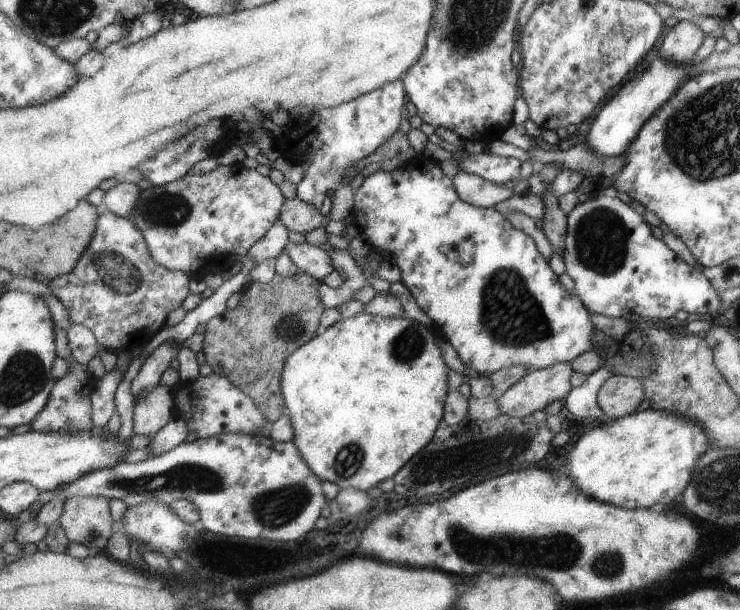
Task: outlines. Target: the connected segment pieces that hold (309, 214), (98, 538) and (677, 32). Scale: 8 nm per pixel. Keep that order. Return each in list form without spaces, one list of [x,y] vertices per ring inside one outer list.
[[[297,196],[288,199],[282,208],[279,220],[289,231],[306,234],[309,230],[314,230],[320,226],[328,224],[327,216],[320,213],[320,209],[300,200]]]
[[[72,497],[64,501],[64,514],[61,516],[66,536],[70,543],[88,548],[97,548],[102,552],[108,538],[112,536],[112,516],[110,516],[110,499],[106,497]]]
[[[680,21],[667,29],[659,55],[673,63],[690,63],[705,33],[690,21]]]

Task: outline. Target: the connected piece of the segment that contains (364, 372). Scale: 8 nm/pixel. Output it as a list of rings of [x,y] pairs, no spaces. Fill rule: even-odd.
[[[362,311],[356,316],[342,318],[329,326],[324,332],[318,332],[311,341],[295,350],[283,368],[282,393],[285,402],[285,414],[291,418],[293,424],[293,440],[299,447],[300,454],[314,471],[315,475],[323,481],[337,484],[341,489],[357,488],[367,491],[368,488],[378,484],[380,480],[392,476],[398,472],[398,468],[404,466],[410,458],[418,454],[424,446],[432,440],[438,425],[443,421],[444,401],[449,393],[449,382],[447,379],[448,366],[442,360],[442,350],[436,346],[432,332],[424,324],[404,317],[383,317]]]

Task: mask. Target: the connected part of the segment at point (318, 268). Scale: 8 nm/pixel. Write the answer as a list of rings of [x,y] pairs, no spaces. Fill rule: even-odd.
[[[288,241],[288,244],[285,244],[284,252],[290,256],[292,262],[300,270],[321,282],[328,273],[335,269],[328,252],[307,241],[298,244]]]

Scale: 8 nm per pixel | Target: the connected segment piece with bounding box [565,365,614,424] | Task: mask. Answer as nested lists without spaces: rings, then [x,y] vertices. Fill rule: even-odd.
[[[602,365],[596,372],[587,375],[581,387],[573,388],[567,394],[566,408],[578,418],[596,418],[608,424],[612,419],[598,406],[597,394],[602,384],[612,375],[614,374],[608,365]]]

